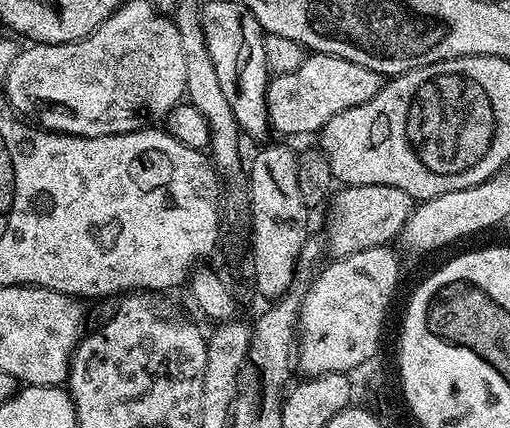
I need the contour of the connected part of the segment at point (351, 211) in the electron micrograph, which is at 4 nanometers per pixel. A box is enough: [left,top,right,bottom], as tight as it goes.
[326,184,415,255]

